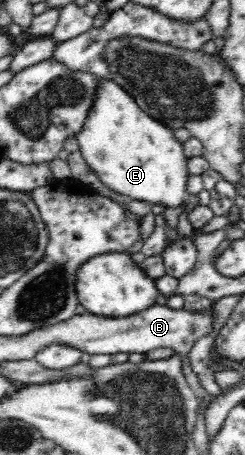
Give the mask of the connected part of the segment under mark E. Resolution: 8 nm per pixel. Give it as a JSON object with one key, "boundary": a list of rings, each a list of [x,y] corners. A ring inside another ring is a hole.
{"boundary":[[[98,78],[94,105],[88,111],[84,127],[75,137],[79,143],[79,151],[90,169],[112,192],[136,201],[148,202],[152,206],[162,204],[168,209],[184,206],[188,201],[189,194],[186,190],[186,181],[190,177],[190,172],[188,172],[188,166],[186,166],[187,157],[183,152],[183,143],[174,138],[173,130],[166,127],[166,124],[152,119],[146,112],[142,111],[134,98],[112,79]]]}

